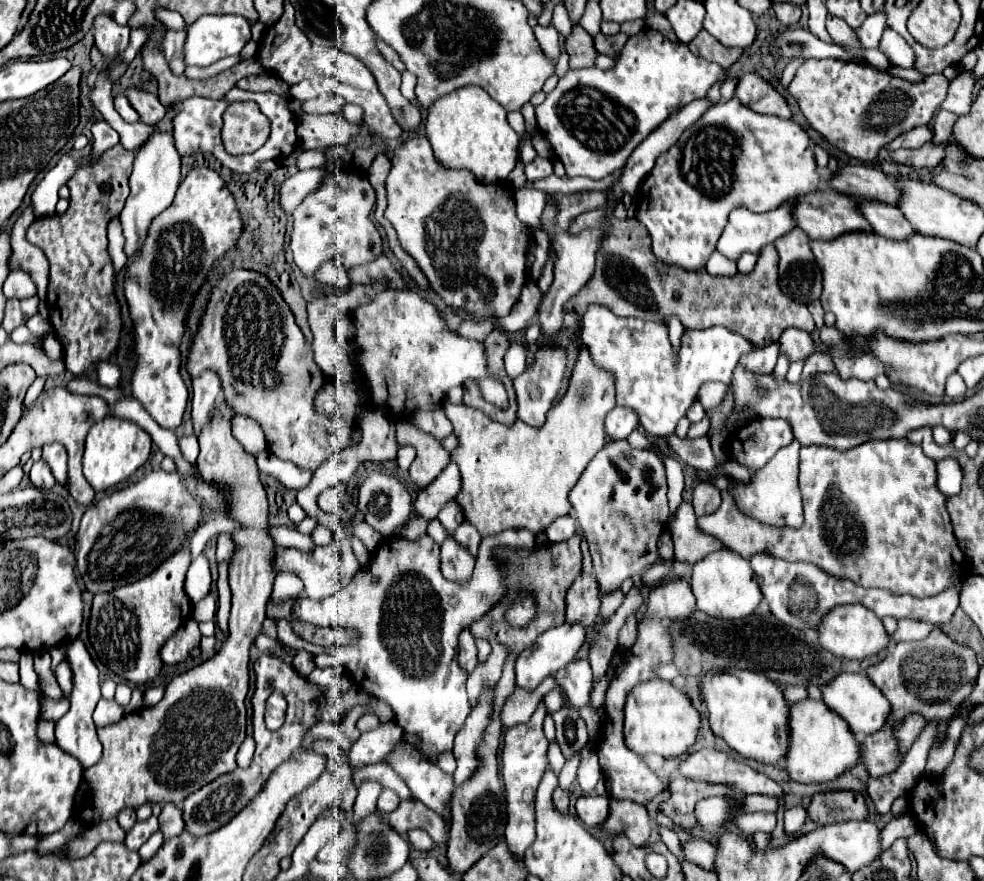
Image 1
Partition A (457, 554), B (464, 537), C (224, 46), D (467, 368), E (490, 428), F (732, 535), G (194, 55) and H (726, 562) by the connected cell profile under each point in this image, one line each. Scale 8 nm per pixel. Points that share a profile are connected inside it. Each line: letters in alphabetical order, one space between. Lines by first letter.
A
B
C G
D
E
F
H

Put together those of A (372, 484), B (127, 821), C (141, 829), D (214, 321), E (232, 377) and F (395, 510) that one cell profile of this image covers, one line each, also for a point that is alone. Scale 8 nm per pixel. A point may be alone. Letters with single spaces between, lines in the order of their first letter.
A F
B
C
D E

